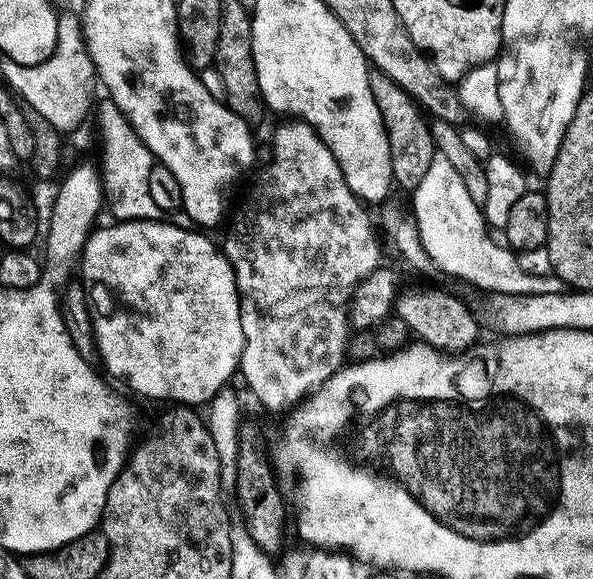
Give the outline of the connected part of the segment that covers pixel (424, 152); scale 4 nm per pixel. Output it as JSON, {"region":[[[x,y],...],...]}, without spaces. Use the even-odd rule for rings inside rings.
{"region":[[[371,70],[371,87],[373,100],[377,100],[377,108],[381,112],[381,120],[385,124],[385,132],[389,140],[389,156],[393,168],[393,182],[406,192],[413,192],[425,172],[429,172],[429,164],[433,164],[435,155],[435,141],[431,136],[431,127],[424,111],[418,102],[407,94],[405,88],[398,86],[389,76],[380,70]]]}

